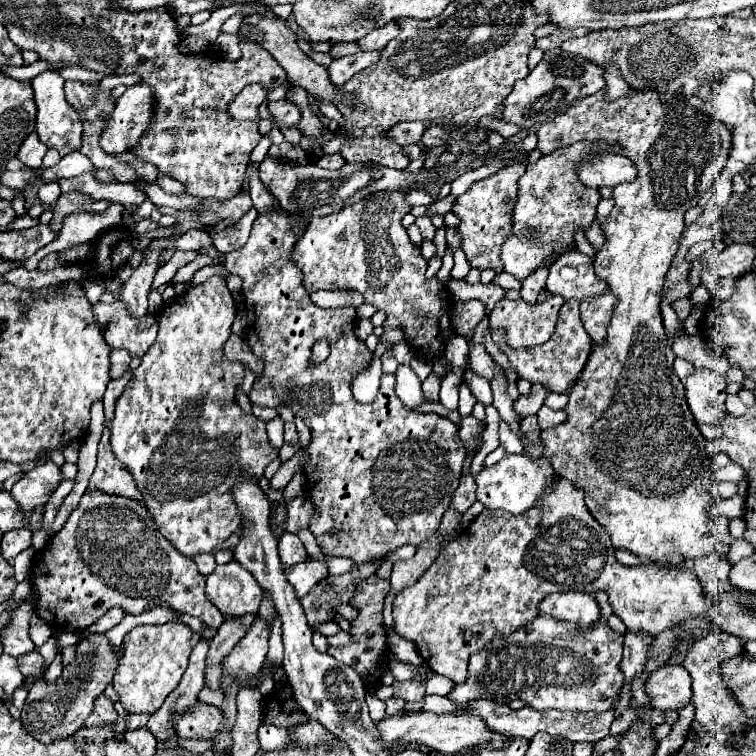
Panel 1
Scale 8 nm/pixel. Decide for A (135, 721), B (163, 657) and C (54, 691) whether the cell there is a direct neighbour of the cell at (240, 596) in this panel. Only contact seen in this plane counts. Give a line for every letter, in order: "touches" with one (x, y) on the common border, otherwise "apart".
A: apart
B: apart
C: apart

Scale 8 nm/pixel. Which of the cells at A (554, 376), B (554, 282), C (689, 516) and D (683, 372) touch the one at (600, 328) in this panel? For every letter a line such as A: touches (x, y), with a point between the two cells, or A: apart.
A: touches (583, 325)
B: touches (594, 297)
C: touches (611, 317)
D: apart

